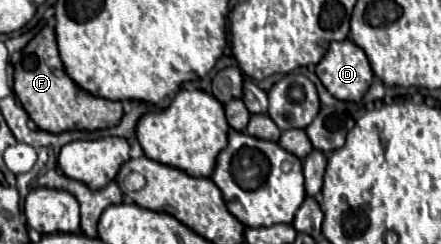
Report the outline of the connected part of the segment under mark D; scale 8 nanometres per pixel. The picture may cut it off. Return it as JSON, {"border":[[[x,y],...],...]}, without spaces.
{"border":[[[352,40],[332,42],[316,66],[316,76],[338,100],[358,102],[370,88],[374,72],[362,48]]]}

